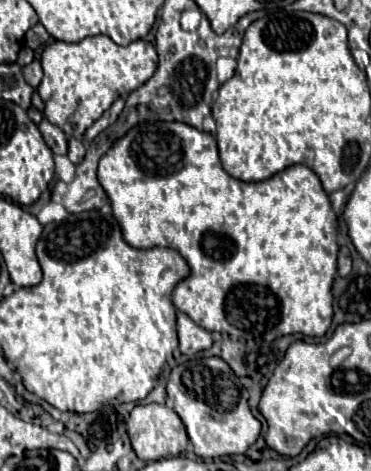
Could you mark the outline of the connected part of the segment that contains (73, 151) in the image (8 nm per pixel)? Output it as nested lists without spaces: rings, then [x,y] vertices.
[[[70,139],[70,141],[68,141],[68,159],[70,159],[72,163],[80,163],[80,161],[84,159],[84,155],[86,155],[84,143],[78,141],[78,139]]]

